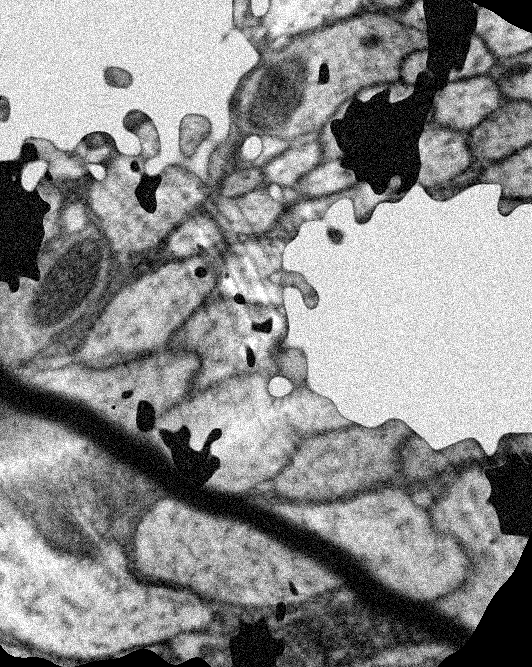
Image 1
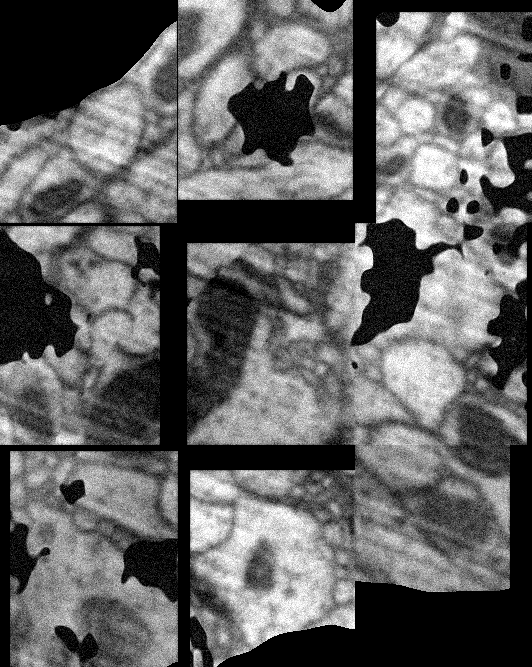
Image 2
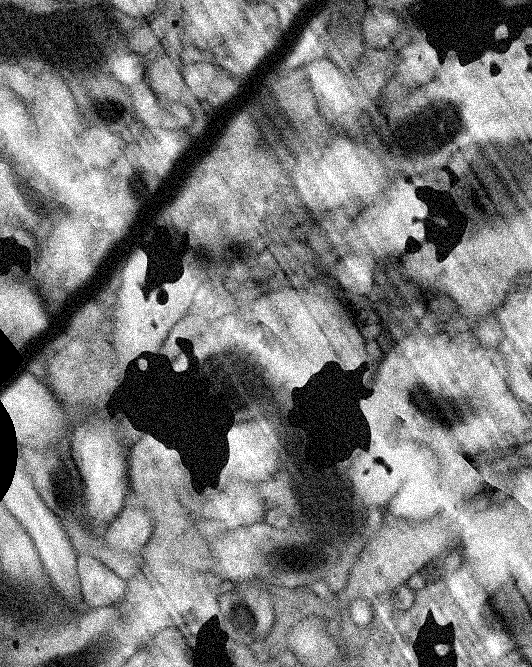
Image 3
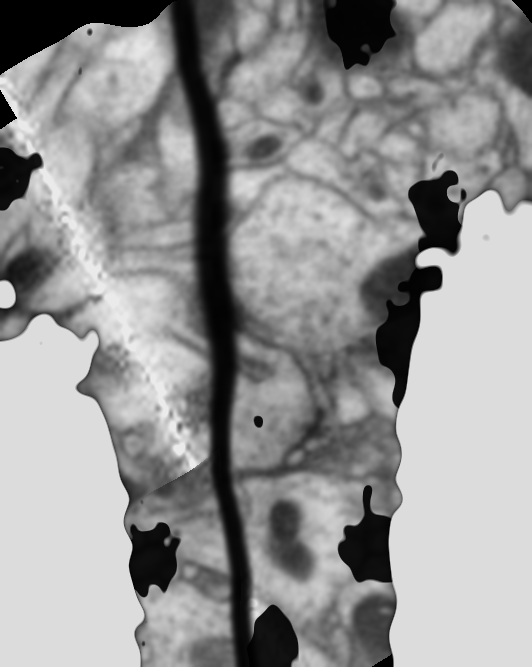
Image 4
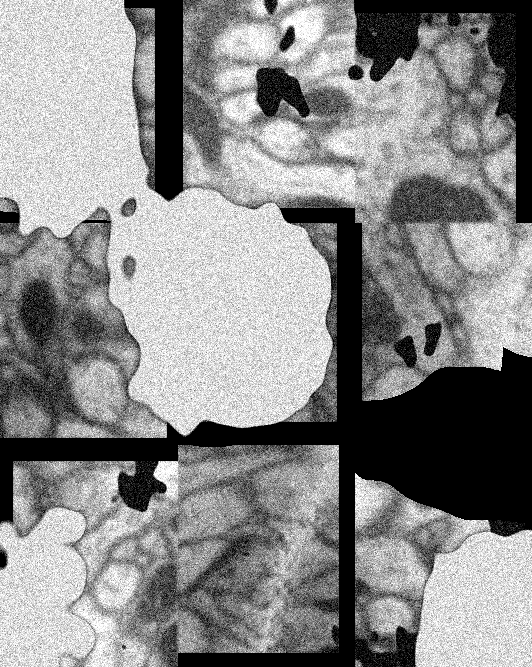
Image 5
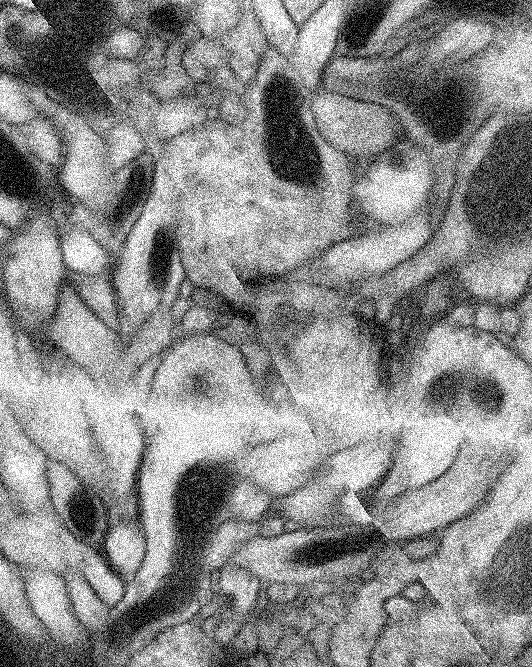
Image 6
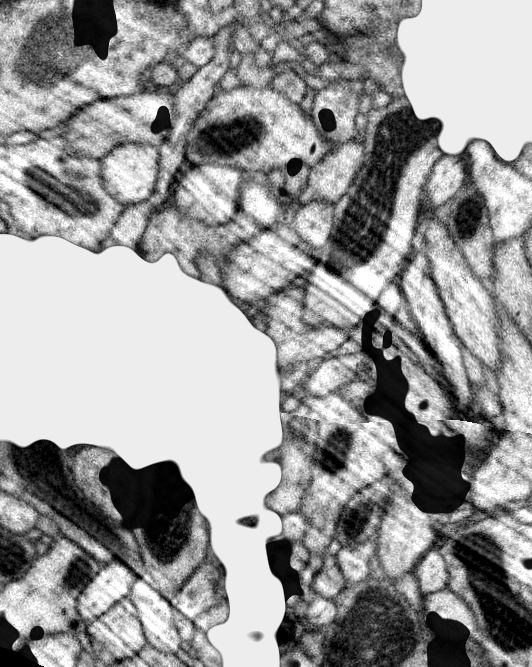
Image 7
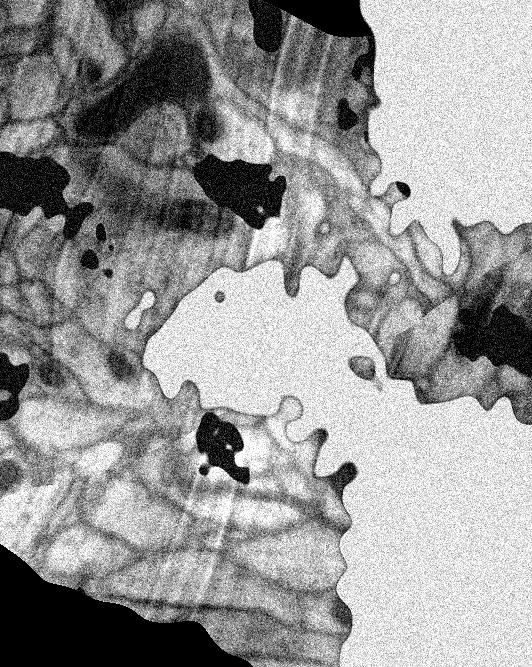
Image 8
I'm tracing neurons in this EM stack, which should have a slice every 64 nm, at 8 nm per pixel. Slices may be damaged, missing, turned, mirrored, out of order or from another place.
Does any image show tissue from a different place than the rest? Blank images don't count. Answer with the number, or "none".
1

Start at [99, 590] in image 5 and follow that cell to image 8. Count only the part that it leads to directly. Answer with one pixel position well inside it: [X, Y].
[147, 19]

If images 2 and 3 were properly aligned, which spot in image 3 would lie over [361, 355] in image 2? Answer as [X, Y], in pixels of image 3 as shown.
[281, 222]

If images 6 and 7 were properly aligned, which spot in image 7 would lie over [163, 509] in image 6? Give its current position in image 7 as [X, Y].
[397, 216]

